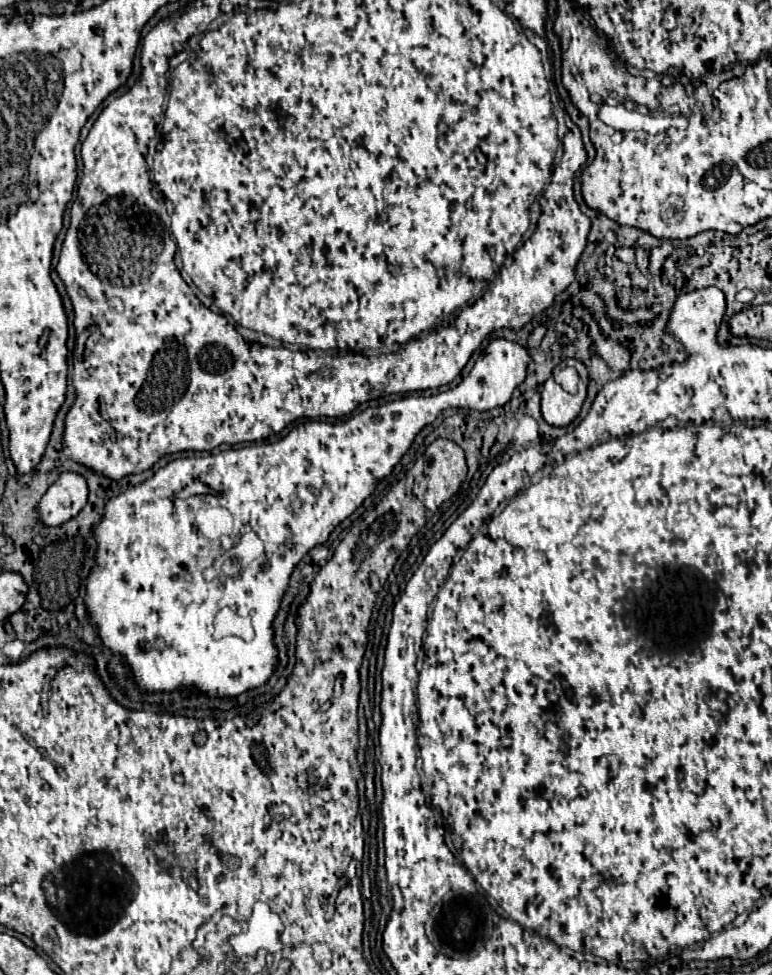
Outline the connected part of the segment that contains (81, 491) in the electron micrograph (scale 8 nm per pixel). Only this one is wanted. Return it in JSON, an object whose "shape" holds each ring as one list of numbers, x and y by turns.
{"shape":[[61,473,37,505,41,521,49,527,57,527,73,519,85,507,87,495,87,479,83,479,81,473]]}

